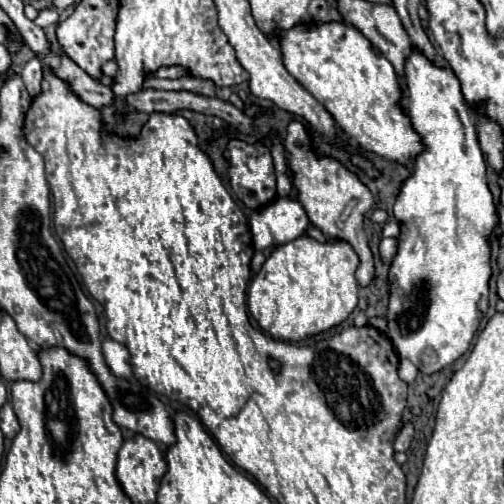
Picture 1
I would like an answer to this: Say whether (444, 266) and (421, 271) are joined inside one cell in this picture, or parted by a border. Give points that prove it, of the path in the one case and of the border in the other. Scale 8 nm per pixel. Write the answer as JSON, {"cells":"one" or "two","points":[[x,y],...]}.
{"cells":"one","points":[[432,266]]}

